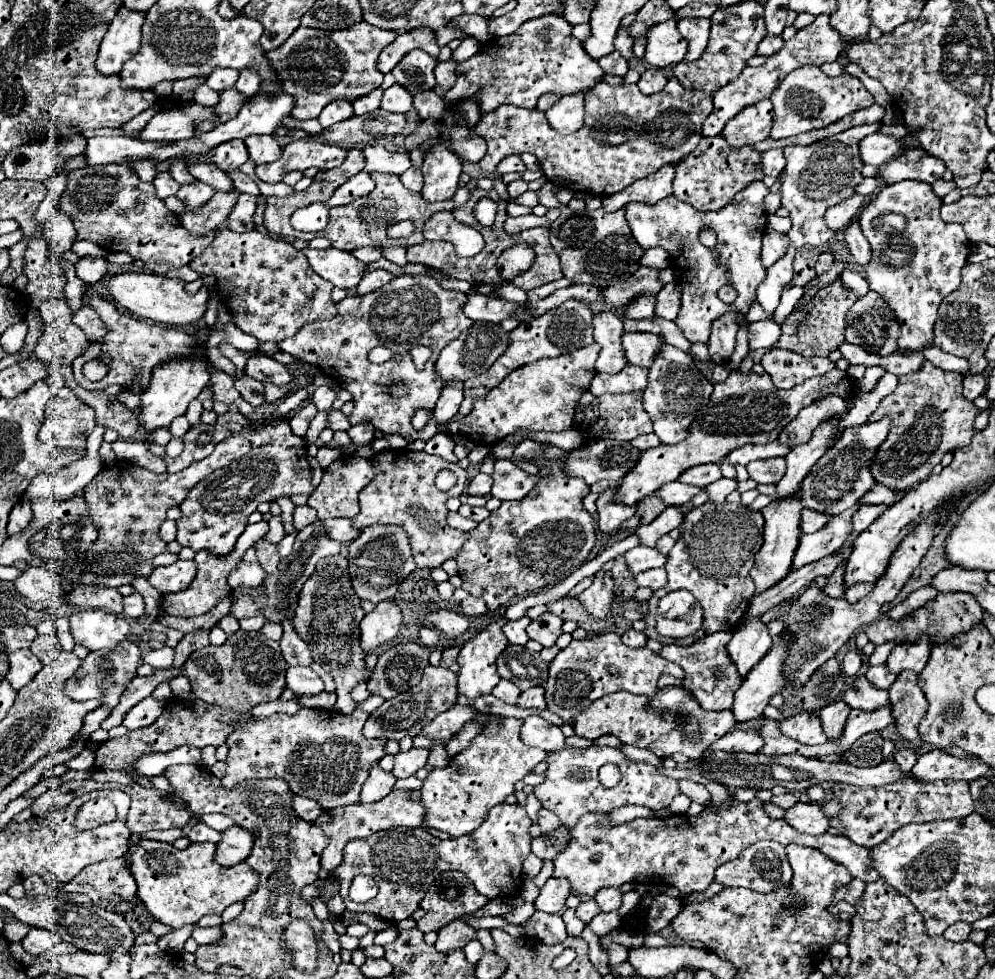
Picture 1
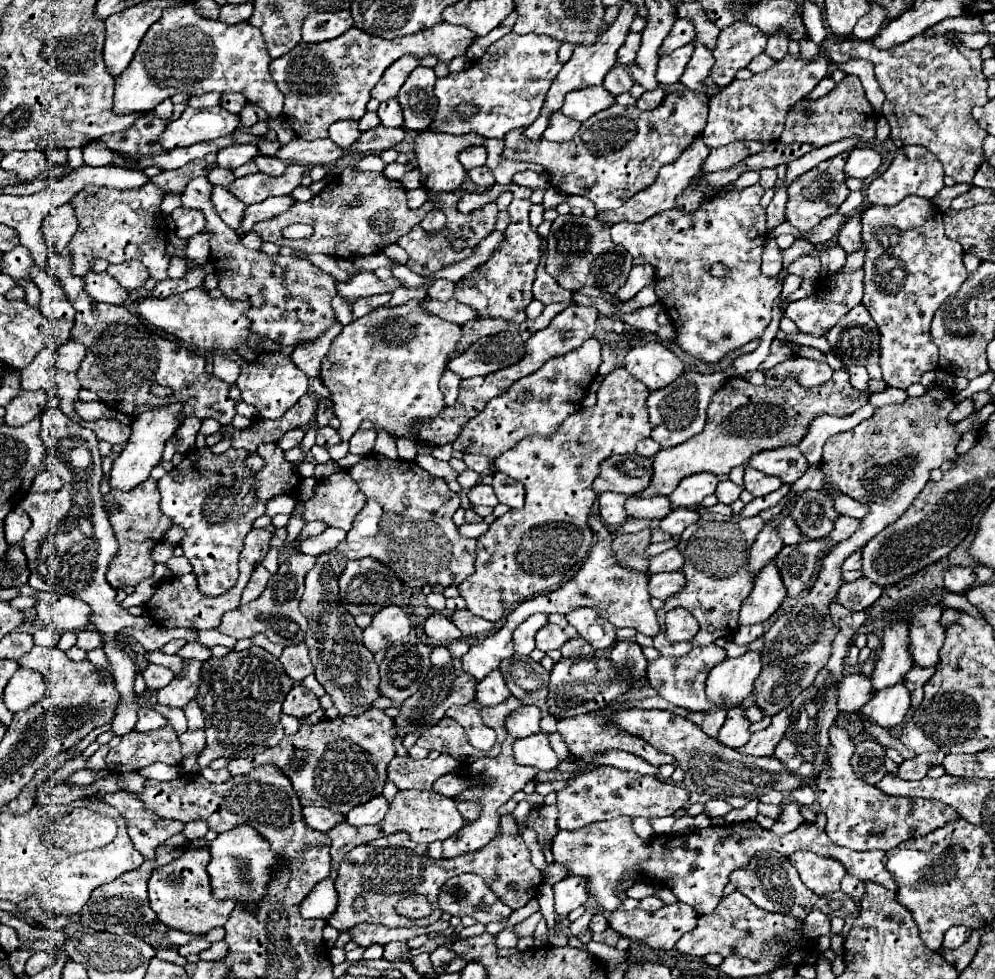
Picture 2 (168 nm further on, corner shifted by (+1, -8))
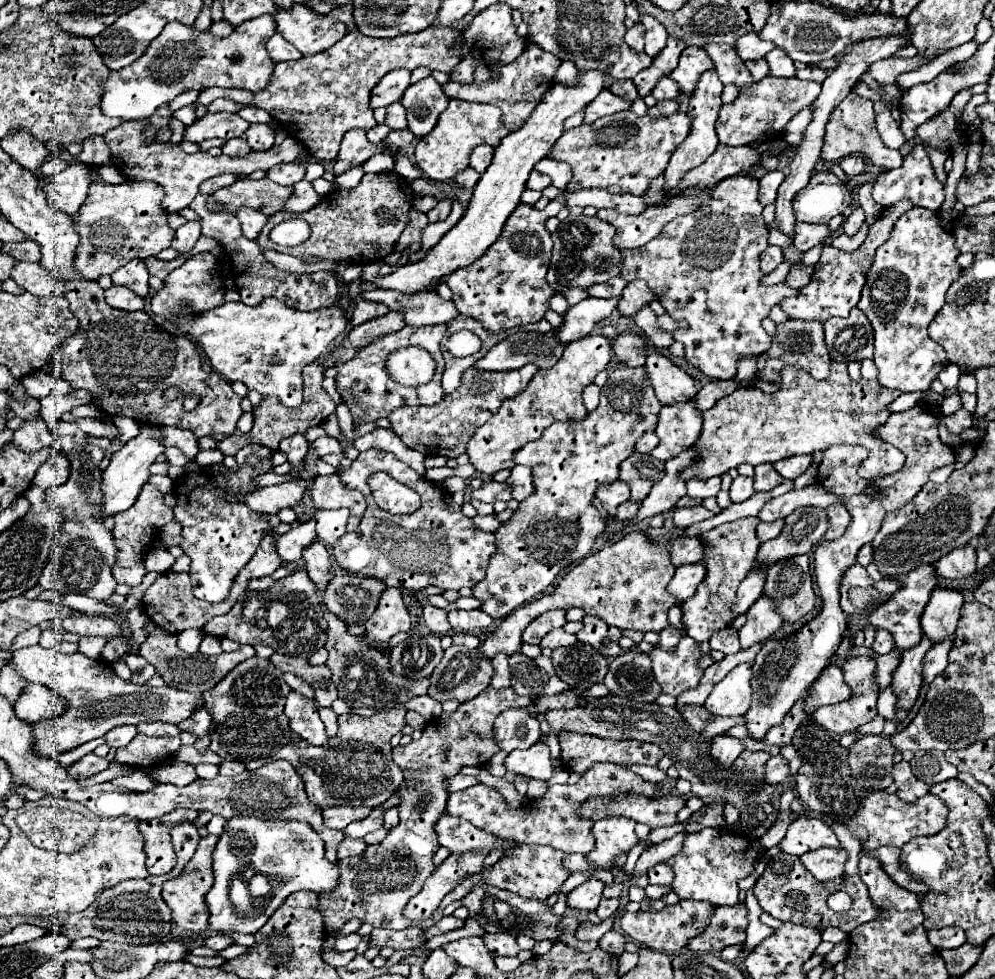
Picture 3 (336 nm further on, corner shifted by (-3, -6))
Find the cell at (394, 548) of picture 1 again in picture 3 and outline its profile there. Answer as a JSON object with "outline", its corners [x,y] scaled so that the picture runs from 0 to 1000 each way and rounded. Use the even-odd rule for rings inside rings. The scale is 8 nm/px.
{"outline":[[[340,586],[330,597],[328,619],[350,637],[368,635],[378,623],[388,597],[382,590],[362,586]]]}

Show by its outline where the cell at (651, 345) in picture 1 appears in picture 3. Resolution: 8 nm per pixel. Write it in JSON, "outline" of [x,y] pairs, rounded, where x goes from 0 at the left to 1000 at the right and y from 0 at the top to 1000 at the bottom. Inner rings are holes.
{"outline":[[[651,360],[647,376],[653,392],[657,394],[659,407],[665,413],[693,409],[706,396],[702,388],[691,384],[685,376],[675,372],[675,368],[663,360]]]}

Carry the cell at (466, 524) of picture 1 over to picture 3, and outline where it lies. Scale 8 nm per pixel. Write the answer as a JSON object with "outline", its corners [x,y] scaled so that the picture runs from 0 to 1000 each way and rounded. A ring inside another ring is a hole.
{"outline":[[[492,525],[492,527],[476,527],[474,533],[476,533],[478,539],[484,541],[484,543],[498,543],[501,537],[503,537],[503,531],[498,531],[496,525]]]}

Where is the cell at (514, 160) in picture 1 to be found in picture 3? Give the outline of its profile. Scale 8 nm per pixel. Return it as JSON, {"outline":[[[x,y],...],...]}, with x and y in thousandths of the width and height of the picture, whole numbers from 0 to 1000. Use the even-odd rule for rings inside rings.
{"outline":[[[535,174],[533,176],[533,182],[531,182],[531,186],[529,186],[529,192],[533,192],[533,194],[547,194],[549,190],[553,190],[553,180],[551,178],[545,178],[545,176],[541,176],[541,174]]]}

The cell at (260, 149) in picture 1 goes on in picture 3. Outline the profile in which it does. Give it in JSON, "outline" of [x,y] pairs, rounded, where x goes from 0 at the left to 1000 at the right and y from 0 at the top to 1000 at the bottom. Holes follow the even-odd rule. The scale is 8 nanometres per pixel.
{"outline":[[[281,168],[281,170],[275,170],[273,174],[269,174],[269,182],[273,186],[279,186],[283,190],[295,190],[297,186],[302,186],[306,182],[306,168]]]}

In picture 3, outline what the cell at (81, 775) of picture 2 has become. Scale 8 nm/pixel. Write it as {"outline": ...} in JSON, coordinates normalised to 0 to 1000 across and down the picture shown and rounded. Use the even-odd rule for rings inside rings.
{"outline":[[[135,787],[133,791],[129,793],[121,793],[121,795],[115,795],[113,801],[117,803],[123,803],[123,805],[129,805],[129,807],[137,807],[137,809],[145,809],[145,807],[151,807],[157,799],[145,791],[143,787]]]}

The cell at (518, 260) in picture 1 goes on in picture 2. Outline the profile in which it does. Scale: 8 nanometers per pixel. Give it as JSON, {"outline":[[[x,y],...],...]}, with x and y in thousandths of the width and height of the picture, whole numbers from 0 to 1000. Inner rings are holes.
{"outline":[[[515,204],[511,210],[513,231],[507,235],[507,249],[494,257],[490,268],[482,270],[476,278],[458,288],[456,304],[462,311],[474,313],[482,325],[505,325],[519,331],[529,327],[529,313],[537,306],[535,290],[539,286],[539,274],[545,261],[545,245],[539,237],[535,237],[531,225],[533,210],[533,204]]]}

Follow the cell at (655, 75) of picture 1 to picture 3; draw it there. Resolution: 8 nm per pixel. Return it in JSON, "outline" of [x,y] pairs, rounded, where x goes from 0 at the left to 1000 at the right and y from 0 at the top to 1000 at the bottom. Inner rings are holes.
{"outline":[[[663,102],[663,104],[659,104],[659,108],[655,108],[655,110],[651,110],[651,118],[673,118],[673,116],[677,116],[681,112],[681,106],[677,104],[677,102]]]}

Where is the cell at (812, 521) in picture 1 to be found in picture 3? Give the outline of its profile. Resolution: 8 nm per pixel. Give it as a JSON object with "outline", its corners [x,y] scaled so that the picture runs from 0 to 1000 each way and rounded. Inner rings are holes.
{"outline":[[[786,529],[778,531],[778,533],[764,533],[760,545],[762,545],[764,554],[772,554],[772,552],[778,552],[780,547],[784,547],[786,539],[788,539],[788,531]]]}

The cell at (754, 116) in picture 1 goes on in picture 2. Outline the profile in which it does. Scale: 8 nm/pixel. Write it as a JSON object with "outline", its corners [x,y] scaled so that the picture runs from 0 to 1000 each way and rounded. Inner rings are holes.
{"outline":[[[738,145],[732,149],[724,149],[720,153],[714,153],[712,161],[706,168],[706,176],[722,176],[722,174],[732,174],[734,170],[742,168],[750,159],[762,157],[770,147],[766,145]]]}

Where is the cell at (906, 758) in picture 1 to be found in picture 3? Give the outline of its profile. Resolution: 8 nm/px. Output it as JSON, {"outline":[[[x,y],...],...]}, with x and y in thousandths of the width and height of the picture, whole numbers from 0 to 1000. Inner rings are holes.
{"outline":[[[945,768],[919,770],[919,774],[915,776],[915,782],[917,782],[917,789],[921,791],[921,795],[931,799],[933,803],[963,793],[963,787],[955,778],[951,778],[949,770],[945,770]]]}

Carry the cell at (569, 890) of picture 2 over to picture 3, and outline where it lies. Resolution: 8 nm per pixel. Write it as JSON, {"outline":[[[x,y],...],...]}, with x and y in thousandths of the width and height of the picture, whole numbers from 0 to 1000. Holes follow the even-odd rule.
{"outline":[[[589,899],[587,903],[579,905],[575,911],[571,911],[569,925],[577,930],[597,930],[603,923],[603,913],[605,913],[607,901],[603,899]]]}

